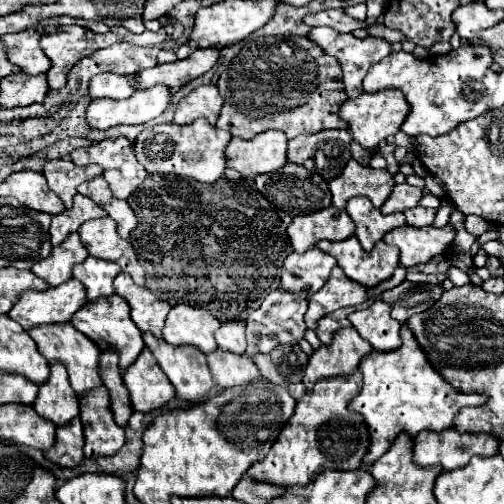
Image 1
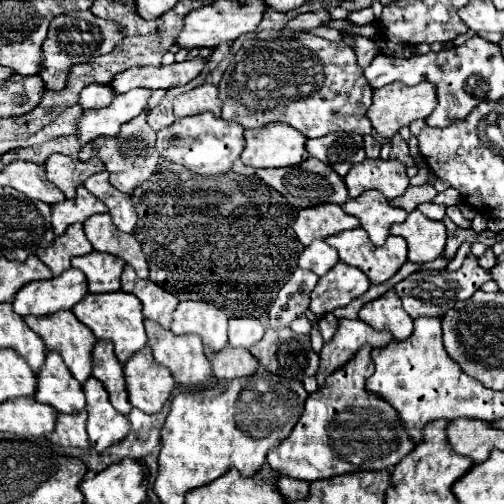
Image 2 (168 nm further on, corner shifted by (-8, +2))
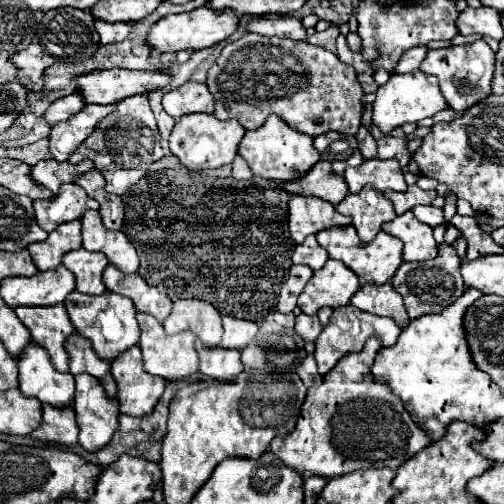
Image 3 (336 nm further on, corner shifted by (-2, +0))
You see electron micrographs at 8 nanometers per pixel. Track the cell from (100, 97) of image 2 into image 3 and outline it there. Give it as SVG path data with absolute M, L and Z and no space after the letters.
M74 92L72 96L60 98L58 102L52 102L50 108L44 112L44 120L50 122L50 126L58 124L60 120L68 120L70 116L74 116L80 108L82 108L82 98L78 98L78 92Z

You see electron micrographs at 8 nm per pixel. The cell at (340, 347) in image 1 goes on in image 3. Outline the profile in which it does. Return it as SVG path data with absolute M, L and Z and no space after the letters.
M348 304L348 306L340 306L332 312L330 316L330 324L324 326L322 334L316 338L316 352L314 352L314 358L318 362L318 370L320 374L324 376L326 372L330 372L336 362L350 354L350 352L360 352L364 348L364 342L370 338L370 336L378 336L384 346L394 346L398 336L400 336L400 328L396 326L396 322L392 318L380 318L380 316L374 316L374 314L366 314L362 310L358 310L356 306Z

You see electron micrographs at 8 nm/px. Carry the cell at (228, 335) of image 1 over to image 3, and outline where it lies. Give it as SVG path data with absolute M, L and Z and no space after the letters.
M224 316L222 324L224 324L224 336L222 336L220 346L234 348L234 350L242 350L244 346L248 346L258 332L258 326L250 320Z

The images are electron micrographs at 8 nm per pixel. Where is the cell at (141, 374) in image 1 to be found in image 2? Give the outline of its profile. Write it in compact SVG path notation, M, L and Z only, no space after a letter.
M150 346L142 348L132 356L132 360L128 360L128 364L124 366L124 376L130 404L146 414L160 412L164 402L176 388L176 380L172 378L168 368L160 366L154 360Z

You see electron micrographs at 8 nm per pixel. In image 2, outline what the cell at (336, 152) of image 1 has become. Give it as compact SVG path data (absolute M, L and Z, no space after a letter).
M330 132L324 138L308 140L306 150L312 158L328 164L338 176L344 176L354 164L366 158L362 136L350 132Z

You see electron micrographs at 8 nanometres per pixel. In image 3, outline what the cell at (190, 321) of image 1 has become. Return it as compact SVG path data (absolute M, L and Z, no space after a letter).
M176 300L172 306L172 314L164 320L166 334L176 334L182 330L194 332L206 346L218 346L222 339L222 316L210 302L202 300Z

